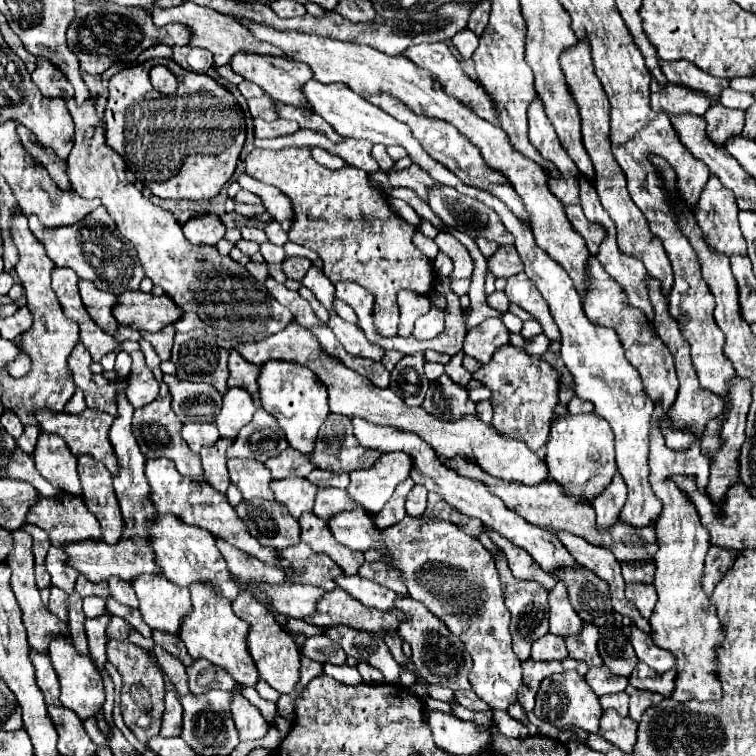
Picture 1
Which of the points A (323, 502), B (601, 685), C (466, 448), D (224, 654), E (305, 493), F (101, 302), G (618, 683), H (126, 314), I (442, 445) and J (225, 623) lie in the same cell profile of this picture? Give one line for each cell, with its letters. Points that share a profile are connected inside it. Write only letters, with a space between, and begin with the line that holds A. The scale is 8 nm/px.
A
B G
C I
D J
E
F
H

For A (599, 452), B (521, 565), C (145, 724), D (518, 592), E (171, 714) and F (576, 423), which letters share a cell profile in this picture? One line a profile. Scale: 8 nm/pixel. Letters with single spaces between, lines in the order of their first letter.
A F
B
C
D
E

